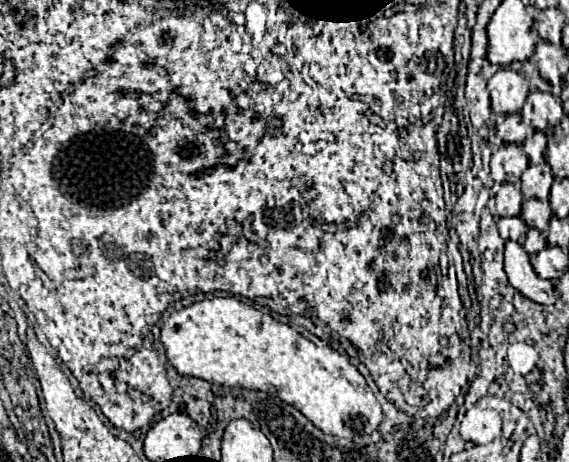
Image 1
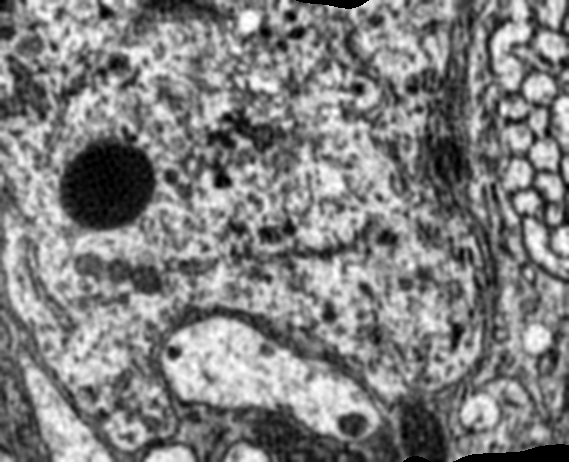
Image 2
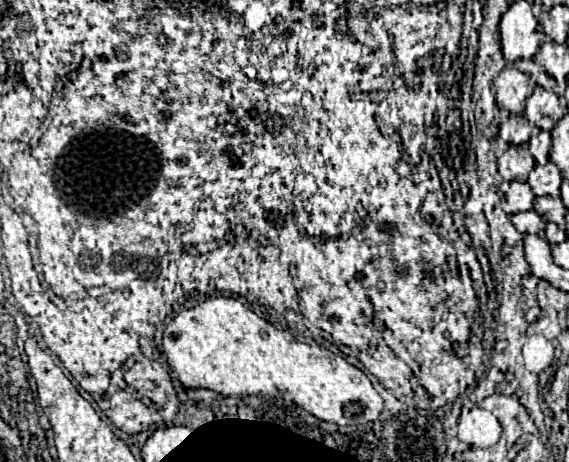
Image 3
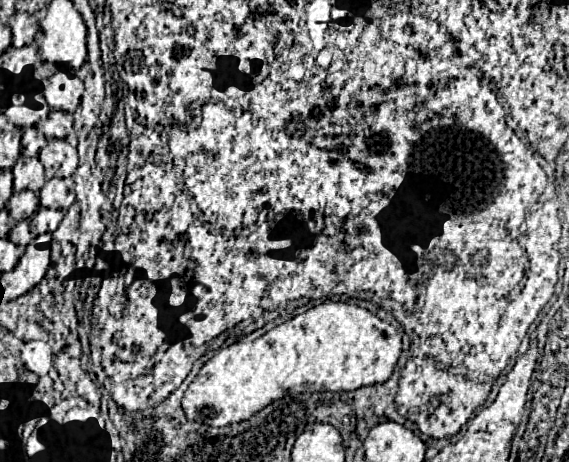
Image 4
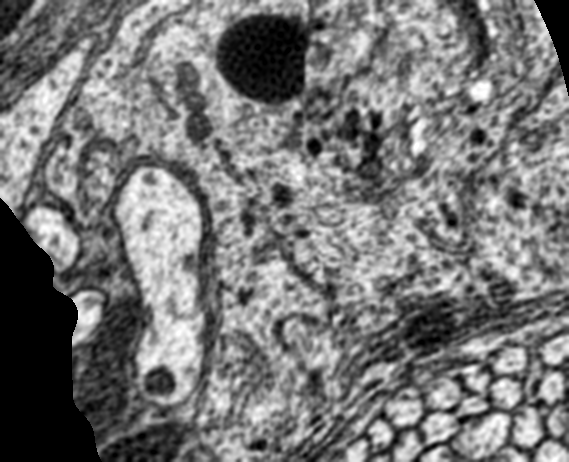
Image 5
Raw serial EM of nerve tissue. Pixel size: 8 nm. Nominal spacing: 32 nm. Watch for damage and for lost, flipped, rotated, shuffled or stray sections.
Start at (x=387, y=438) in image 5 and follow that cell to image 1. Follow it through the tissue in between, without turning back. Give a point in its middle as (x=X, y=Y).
(x=512, y=228)

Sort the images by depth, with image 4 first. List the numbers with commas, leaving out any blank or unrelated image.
4, 1, 3, 2, 5

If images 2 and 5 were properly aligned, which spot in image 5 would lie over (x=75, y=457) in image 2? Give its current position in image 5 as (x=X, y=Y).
(x=18, y=131)

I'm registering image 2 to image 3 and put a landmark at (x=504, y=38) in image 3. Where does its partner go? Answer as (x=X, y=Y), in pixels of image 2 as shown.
(x=491, y=56)

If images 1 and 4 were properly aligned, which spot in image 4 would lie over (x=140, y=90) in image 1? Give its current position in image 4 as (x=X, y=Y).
(x=428, y=84)

